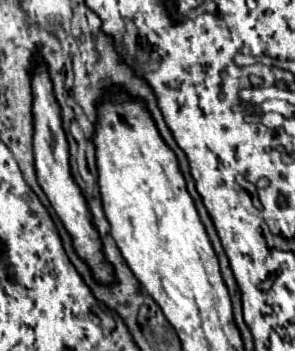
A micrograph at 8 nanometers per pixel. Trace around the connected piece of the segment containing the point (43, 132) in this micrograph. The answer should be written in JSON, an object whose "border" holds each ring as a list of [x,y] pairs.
{"border":[[[37,68],[33,74],[33,118],[35,118],[35,136],[33,136],[33,152],[35,152],[35,170],[37,170],[37,180],[43,188],[43,192],[47,194],[53,210],[57,212],[57,216],[61,218],[61,222],[65,224],[67,232],[73,236],[73,244],[77,254],[91,266],[93,276],[103,282],[109,284],[113,282],[113,268],[103,260],[103,252],[101,252],[101,240],[97,230],[91,224],[91,214],[87,210],[85,198],[79,190],[79,186],[75,184],[71,170],[69,170],[69,152],[67,152],[67,140],[65,140],[65,132],[61,128],[61,110],[53,98],[51,92],[51,82],[47,76],[45,68]]]}

